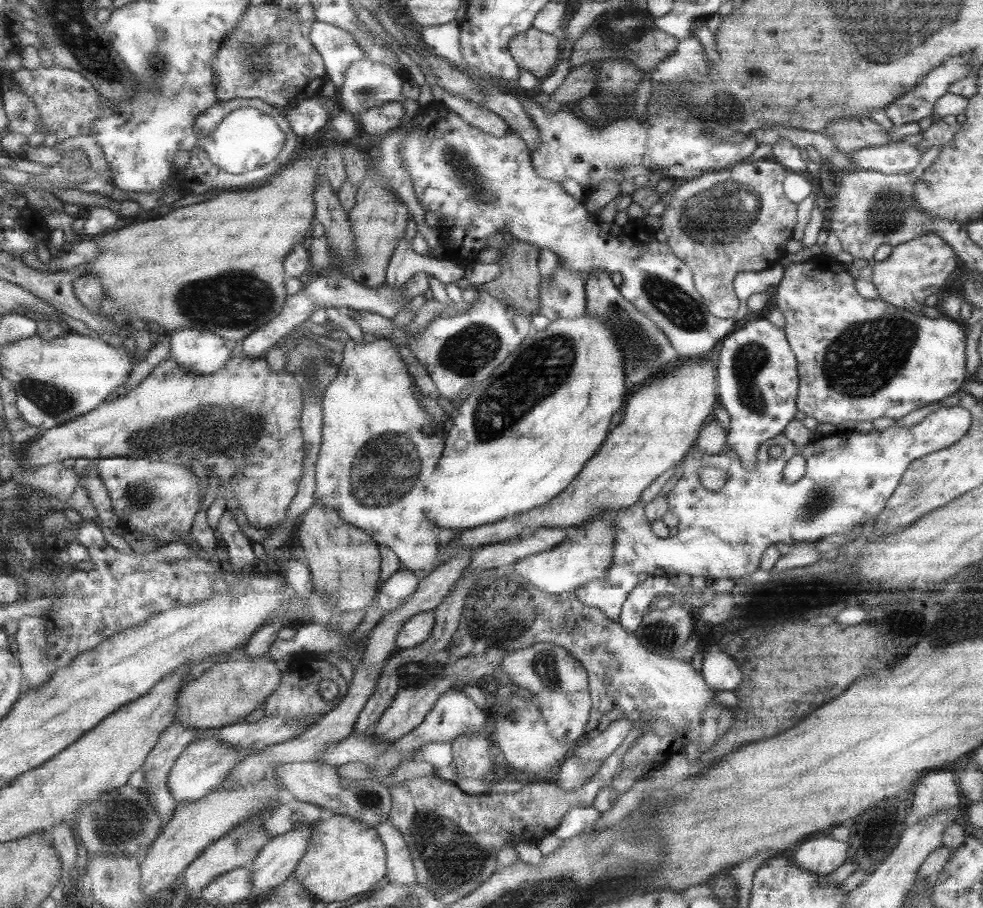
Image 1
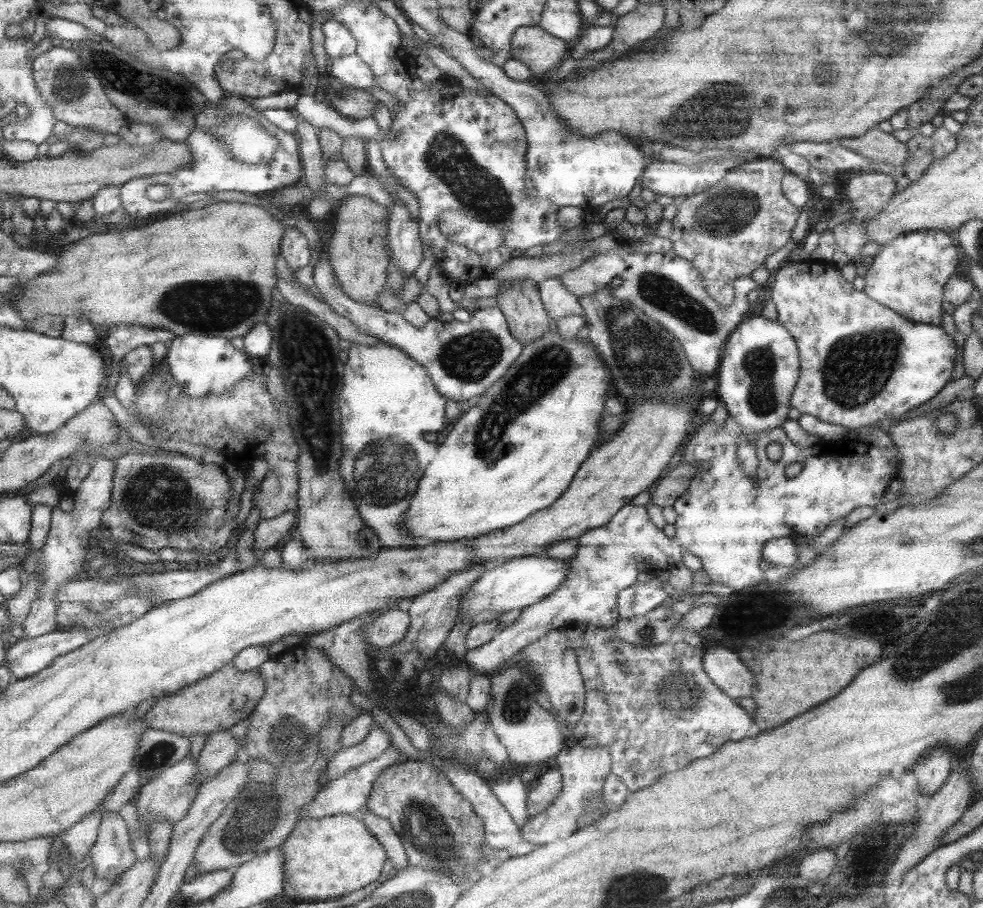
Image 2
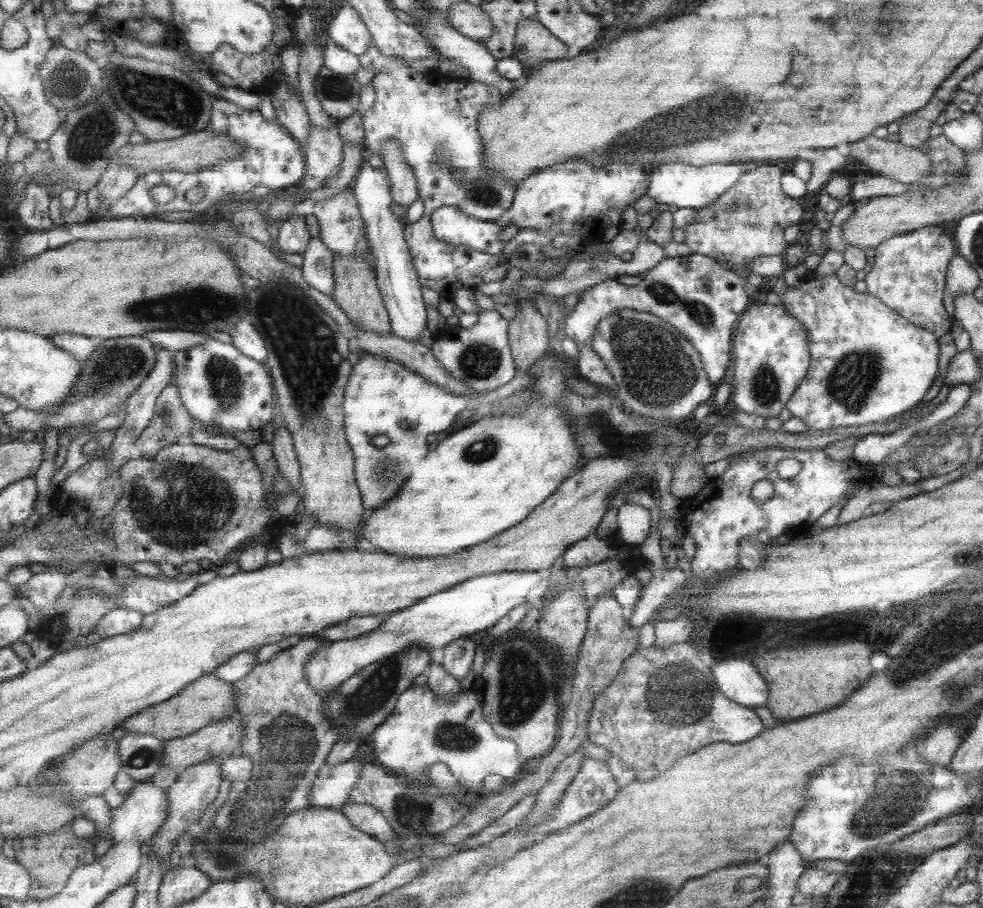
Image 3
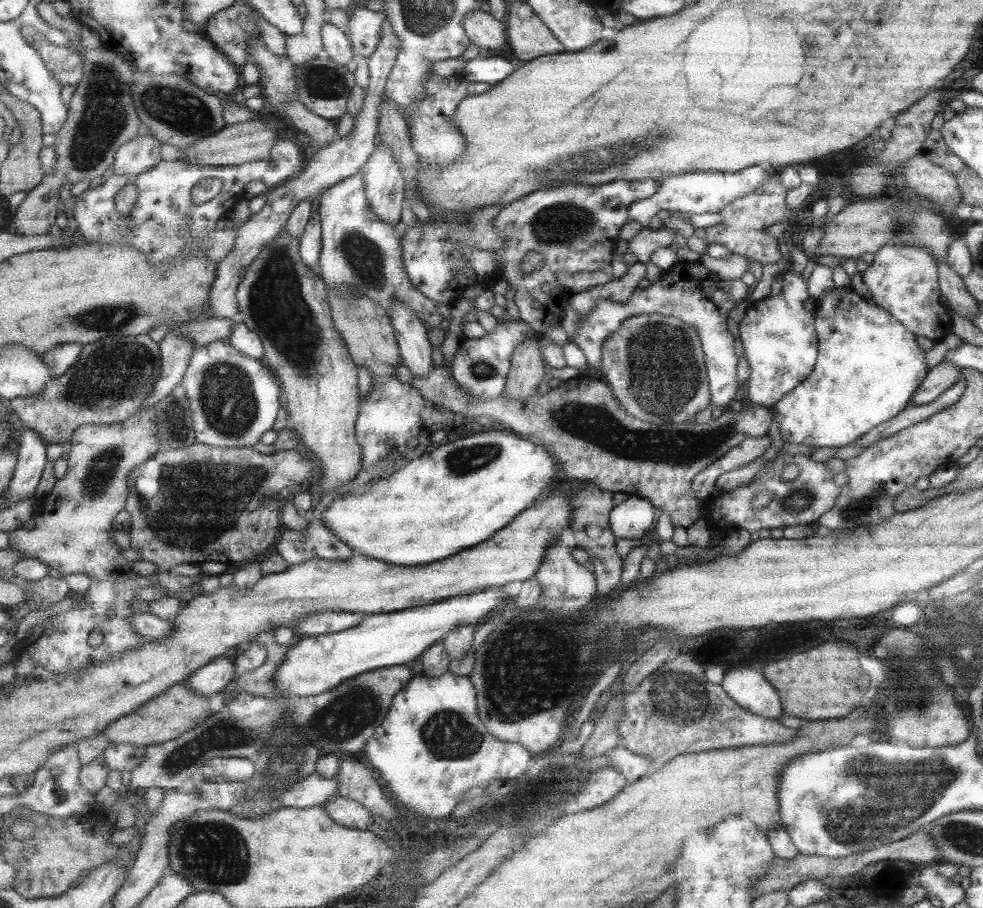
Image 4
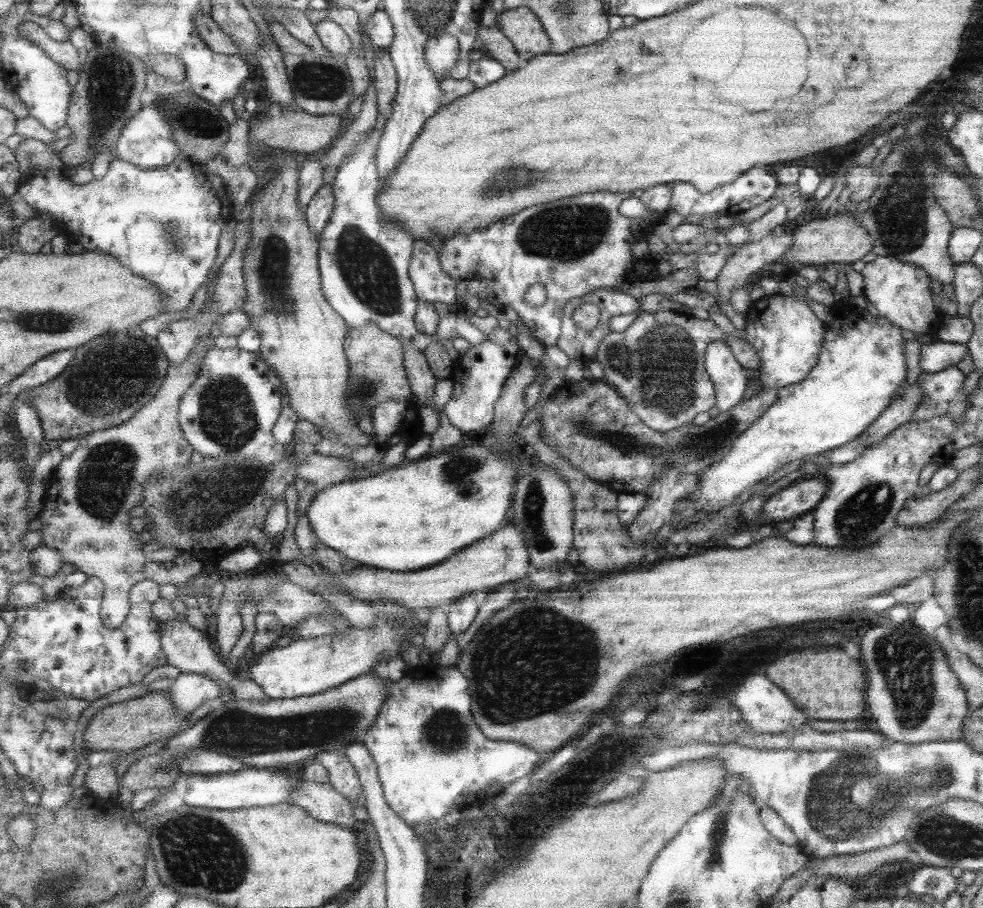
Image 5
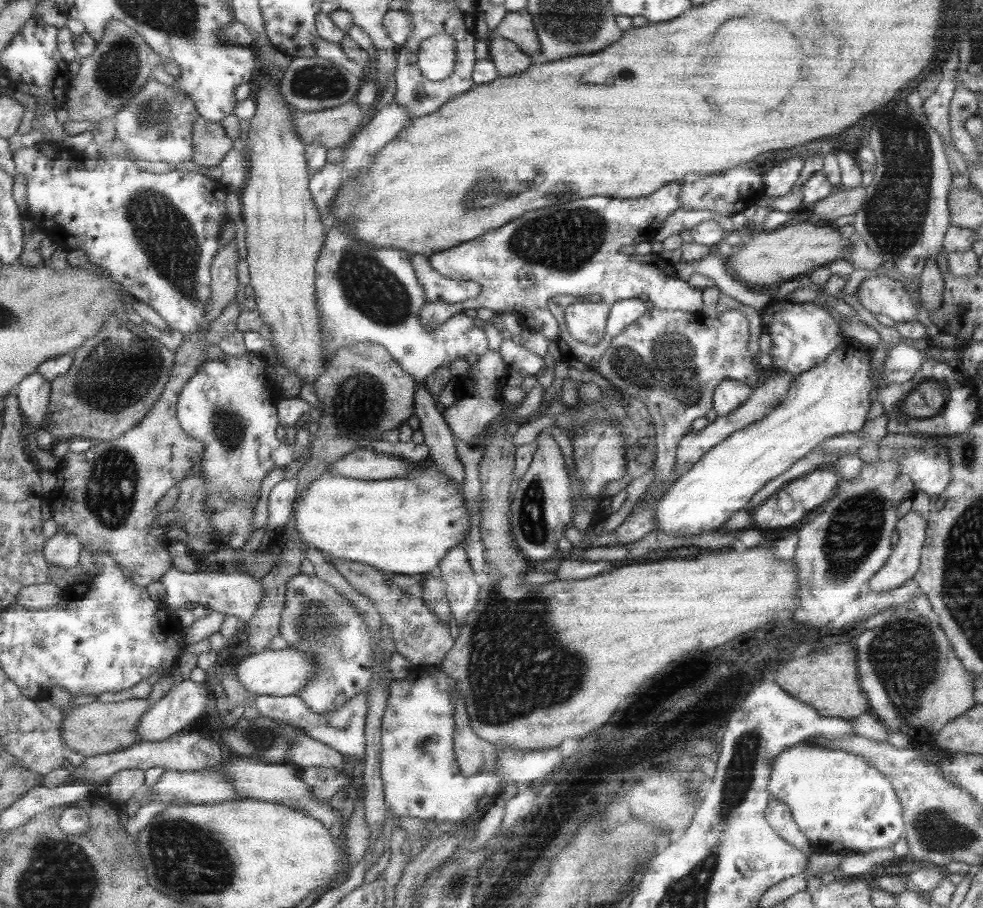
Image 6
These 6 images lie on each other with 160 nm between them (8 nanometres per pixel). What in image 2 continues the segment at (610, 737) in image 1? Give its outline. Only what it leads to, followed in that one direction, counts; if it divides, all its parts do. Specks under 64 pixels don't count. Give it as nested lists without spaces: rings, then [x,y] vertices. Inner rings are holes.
[[[578,743],[571,744],[556,757],[556,760],[557,768],[563,775],[564,789],[545,813],[533,816],[522,828],[523,836],[536,846],[566,839],[578,831],[577,822],[585,812],[597,808],[603,811],[600,792],[605,775],[610,772],[610,755],[607,747],[583,748]]]

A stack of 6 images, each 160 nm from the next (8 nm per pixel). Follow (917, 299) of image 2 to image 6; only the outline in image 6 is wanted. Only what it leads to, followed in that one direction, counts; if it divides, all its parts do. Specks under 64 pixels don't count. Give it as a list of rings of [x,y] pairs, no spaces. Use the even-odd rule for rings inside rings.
[[[885,273],[867,276],[857,287],[853,295],[859,304],[871,314],[883,314],[893,322],[913,322],[916,320],[916,308],[906,288]]]

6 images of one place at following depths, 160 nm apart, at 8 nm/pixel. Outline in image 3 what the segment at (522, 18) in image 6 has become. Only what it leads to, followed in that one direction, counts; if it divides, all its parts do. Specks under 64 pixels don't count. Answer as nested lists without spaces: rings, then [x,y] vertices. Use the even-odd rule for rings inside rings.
[[[527,18],[518,24],[514,56],[527,68],[569,58],[570,48],[537,18]]]

